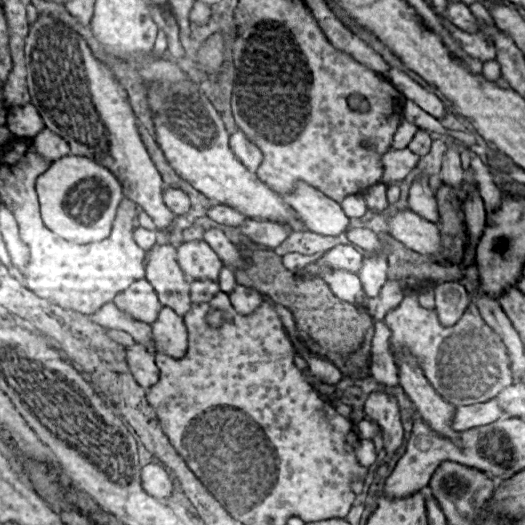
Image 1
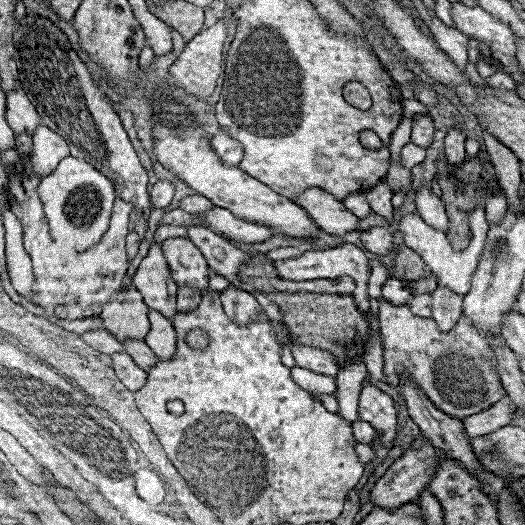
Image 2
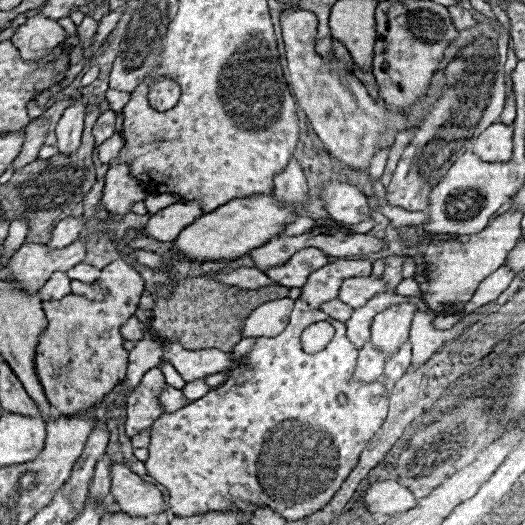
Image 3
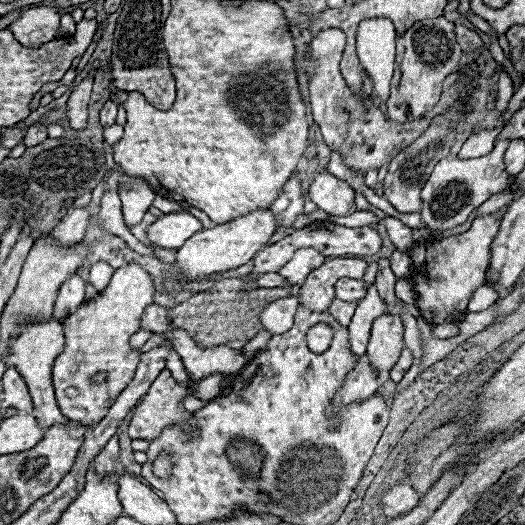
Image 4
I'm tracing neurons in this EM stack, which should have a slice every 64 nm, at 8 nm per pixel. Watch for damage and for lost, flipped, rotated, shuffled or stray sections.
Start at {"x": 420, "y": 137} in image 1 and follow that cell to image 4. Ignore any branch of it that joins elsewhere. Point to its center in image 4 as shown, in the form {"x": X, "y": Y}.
{"x": 106, "y": 117}

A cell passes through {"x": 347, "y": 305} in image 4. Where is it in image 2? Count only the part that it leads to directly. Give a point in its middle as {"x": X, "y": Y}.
{"x": 188, "y": 299}

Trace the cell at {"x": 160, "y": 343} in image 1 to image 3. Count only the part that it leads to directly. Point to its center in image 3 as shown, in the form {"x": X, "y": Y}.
{"x": 358, "y": 327}

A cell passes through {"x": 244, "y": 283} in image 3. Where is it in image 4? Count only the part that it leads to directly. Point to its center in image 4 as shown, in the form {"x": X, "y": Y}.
{"x": 273, "y": 280}

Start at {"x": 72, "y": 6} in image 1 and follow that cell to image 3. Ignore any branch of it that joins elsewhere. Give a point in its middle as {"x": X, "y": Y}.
{"x": 462, "y": 20}

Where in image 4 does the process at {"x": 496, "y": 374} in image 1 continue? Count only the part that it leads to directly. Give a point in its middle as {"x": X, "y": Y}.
{"x": 97, "y": 337}

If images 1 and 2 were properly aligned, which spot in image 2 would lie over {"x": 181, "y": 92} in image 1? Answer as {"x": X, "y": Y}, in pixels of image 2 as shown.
{"x": 168, "y": 91}

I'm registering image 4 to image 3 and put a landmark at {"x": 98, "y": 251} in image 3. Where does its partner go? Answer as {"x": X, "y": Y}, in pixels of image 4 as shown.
{"x": 114, "y": 247}

